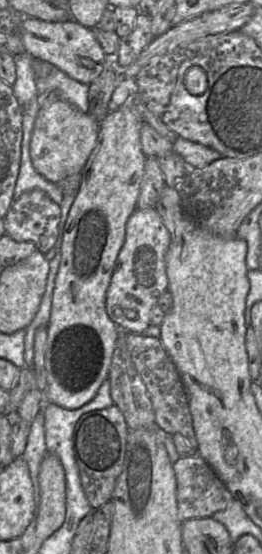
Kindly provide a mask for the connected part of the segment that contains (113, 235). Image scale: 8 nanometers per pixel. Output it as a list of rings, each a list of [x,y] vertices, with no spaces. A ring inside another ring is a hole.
[[[55,93],[40,95],[40,106],[41,105],[43,106],[40,108],[36,117],[30,142],[30,156],[34,168],[46,180],[53,183],[60,182],[70,175],[82,173],[81,185],[70,208],[63,230],[61,260],[55,278],[45,351],[45,368],[47,373],[46,401],[66,409],[77,409],[91,401],[97,394],[102,383],[107,379],[115,343],[119,336],[119,328],[110,319],[106,311],[106,292],[110,285],[118,254],[125,241],[126,223],[129,217],[137,209],[137,201],[140,194],[140,185],[146,160],[146,155],[141,146],[141,129],[145,122],[132,99],[117,110],[111,111],[101,122],[93,119],[87,112],[81,112],[69,102],[58,97]]]

